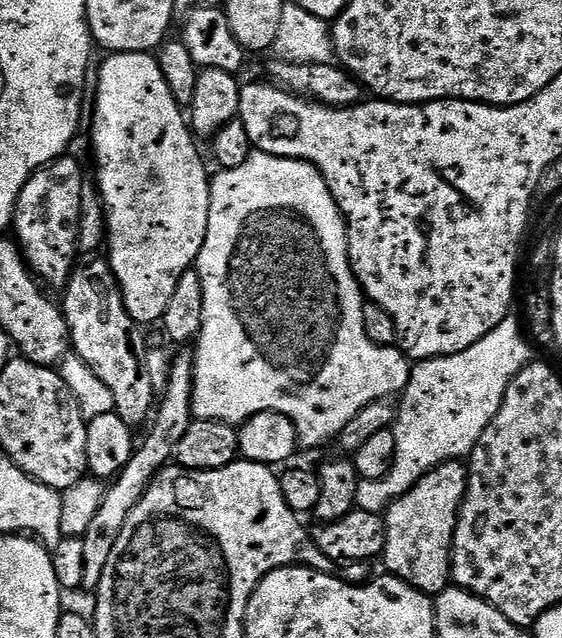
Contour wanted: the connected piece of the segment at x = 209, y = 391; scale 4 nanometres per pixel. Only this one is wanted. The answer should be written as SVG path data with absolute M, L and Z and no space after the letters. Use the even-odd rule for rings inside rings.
M259 151L253 152L252 156L246 159L246 163L242 163L242 167L234 167L233 169L220 169L219 172L211 178L210 181L210 219L206 227L206 239L202 243L202 251L196 259L194 266L197 273L202 279L202 331L194 345L194 356L196 358L196 370L194 371L194 391L192 392L192 415L197 421L225 421L228 425L239 426L241 423L250 420L254 415L265 413L266 411L274 411L286 415L294 423L296 428L296 439L301 446L304 445L308 449L316 449L319 445L324 445L328 440L339 438L342 427L346 427L346 423L350 423L350 419L354 419L354 415L358 415L358 411L362 411L362 407L366 407L375 401L383 401L385 399L395 398L397 395L403 394L404 388L408 386L408 377L412 373L412 365L409 358L400 352L399 348L393 347L383 349L374 343L370 343L370 339L366 339L366 327L362 323L362 315L366 298L360 288L360 282L352 273L352 264L348 258L348 224L344 222L344 215L336 206L336 201L332 198L332 192L328 189L326 179L316 170L316 166L311 165L308 161L295 161L289 157L275 157L269 153Z

